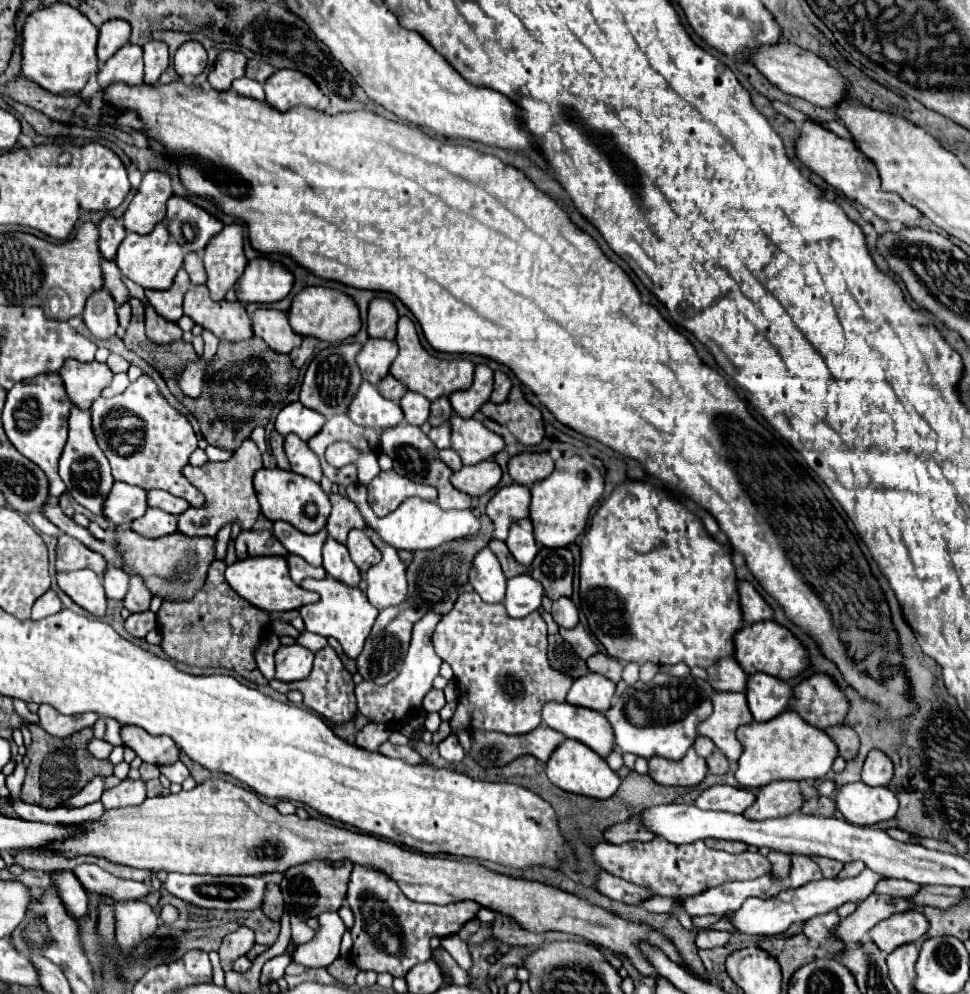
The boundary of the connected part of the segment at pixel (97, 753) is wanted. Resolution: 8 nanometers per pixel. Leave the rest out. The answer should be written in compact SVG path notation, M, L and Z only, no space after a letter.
M92 739L88 743L88 751L96 759L108 759L108 755L112 753L112 745L110 743L104 743L102 739Z

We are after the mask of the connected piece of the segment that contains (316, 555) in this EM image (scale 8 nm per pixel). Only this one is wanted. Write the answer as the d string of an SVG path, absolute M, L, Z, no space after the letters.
M274 521L274 535L286 547L288 553L300 555L310 565L316 565L316 567L322 565L320 551L322 551L324 539L328 537L326 531L320 531L320 533L314 533L314 535L306 535L306 533L300 533L298 529L294 529L290 523Z

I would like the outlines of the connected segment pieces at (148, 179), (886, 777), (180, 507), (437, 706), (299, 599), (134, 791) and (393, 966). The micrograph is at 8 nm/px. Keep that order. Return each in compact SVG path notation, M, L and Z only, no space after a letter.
M148 171L130 201L122 223L124 229L138 235L148 235L154 225L166 217L166 201L172 197L172 177L160 171Z
M870 751L862 767L862 781L866 785L888 785L892 779L892 771L892 761L884 753Z
M160 489L148 491L148 495L146 495L146 503L148 503L148 507L156 507L156 509L162 509L162 511L172 513L172 515L180 515L184 509L190 507L190 505L186 503L186 499L168 495L168 493L160 491Z
M432 689L432 691L428 691L428 695L424 697L424 701L422 701L422 705L424 705L424 709L428 711L428 713L432 713L432 711L440 711L442 707L444 707L444 693L442 691L438 691L438 689Z
M256 557L256 559L238 559L226 569L228 585L250 605L272 613L272 611L294 611L308 603L316 603L318 595L302 589L300 585L292 583L288 575L288 565L284 557Z
M124 779L118 787L104 791L102 803L106 809L116 809L116 807L134 807L144 803L146 799L146 783L144 781L132 781Z
M354 865L348 883L348 907L354 913L354 925L350 929L354 947L350 959L362 971L390 973L392 977L404 977L416 963L424 963L432 957L430 939L456 935L464 923L468 923L480 911L478 903L452 903L452 907L436 907L428 903L410 901L394 879L374 867Z

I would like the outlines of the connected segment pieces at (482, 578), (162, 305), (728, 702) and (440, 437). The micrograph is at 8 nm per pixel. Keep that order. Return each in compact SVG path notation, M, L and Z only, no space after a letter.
M484 547L474 563L472 563L472 571L468 573L470 585L474 587L474 591L482 597L482 601L486 603L500 603L504 599L506 593L506 577L500 571L500 563L496 559L496 555L492 555L492 551L488 547Z
M184 269L178 271L174 283L166 291L146 291L148 303L156 309L158 315L162 315L168 321L178 321L182 317L182 297L190 289L190 279Z
M714 693L712 695L712 715L698 725L698 733L712 739L714 745L736 763L740 757L740 743L736 739L736 727L754 721L748 711L744 693Z
M442 423L440 427L434 427L428 437L438 449L448 449L450 447L450 423Z

